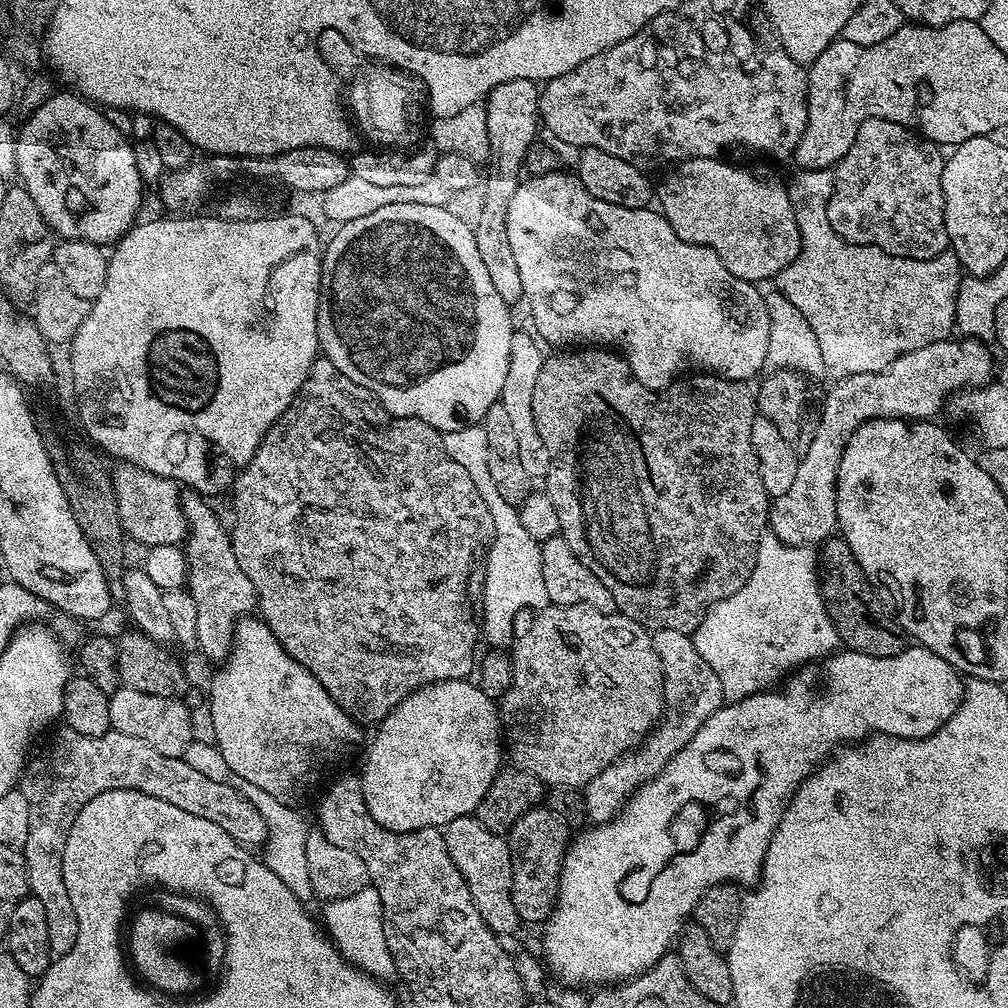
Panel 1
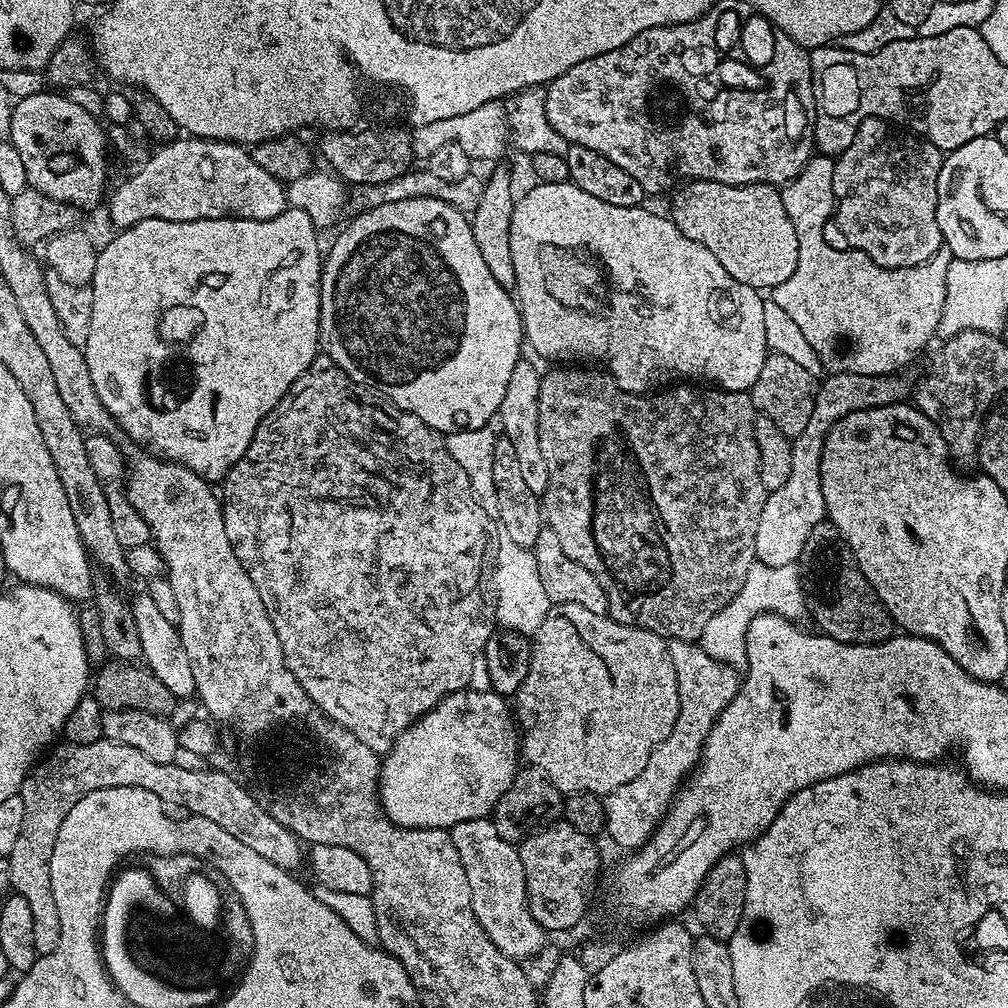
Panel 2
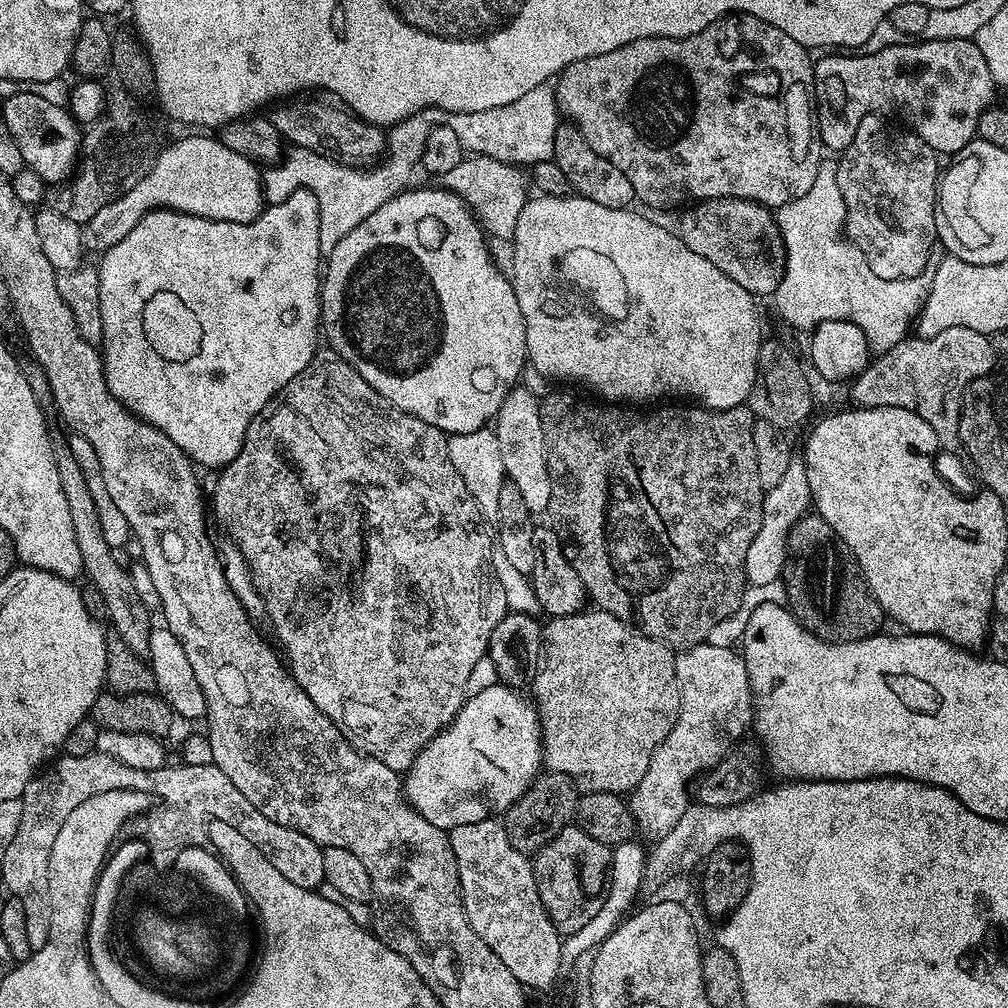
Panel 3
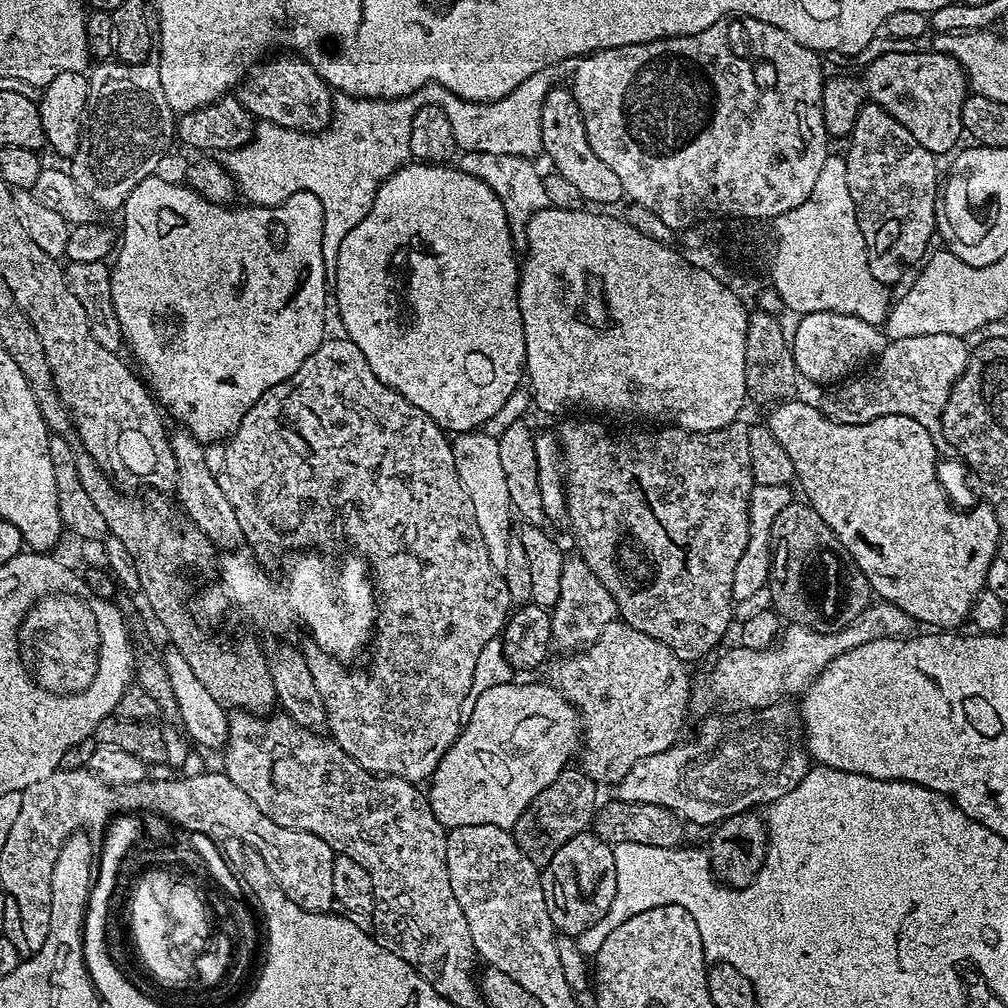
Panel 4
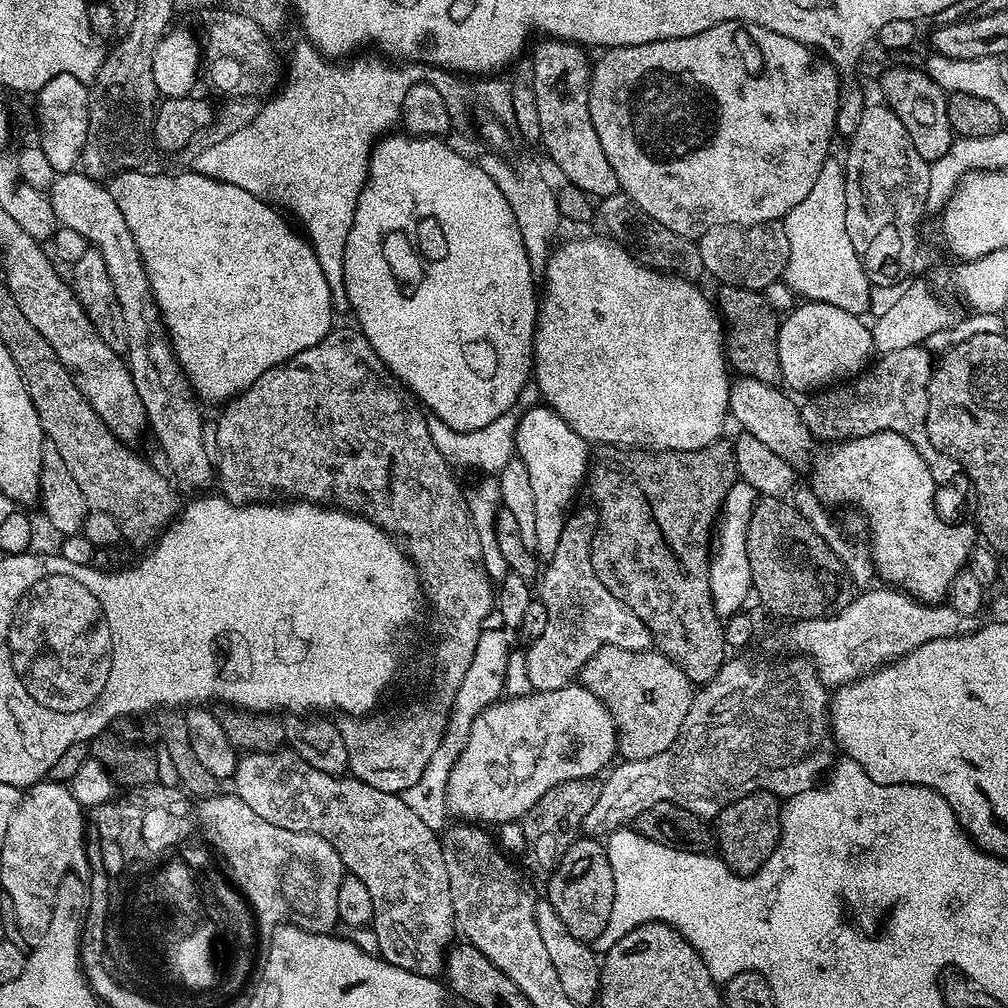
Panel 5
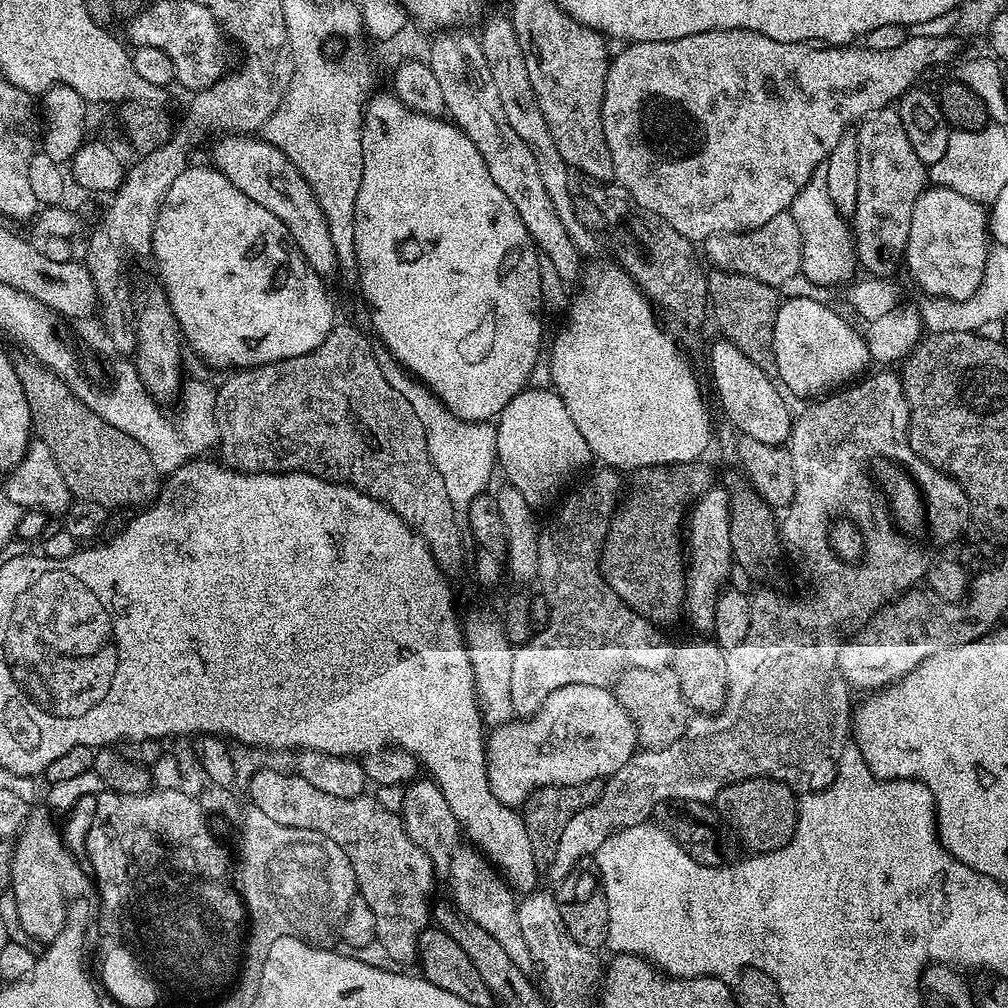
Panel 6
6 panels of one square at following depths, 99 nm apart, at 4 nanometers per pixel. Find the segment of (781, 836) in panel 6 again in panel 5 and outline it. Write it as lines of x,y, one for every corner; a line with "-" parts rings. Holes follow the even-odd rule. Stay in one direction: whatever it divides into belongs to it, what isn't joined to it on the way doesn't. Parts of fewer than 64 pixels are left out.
751,792
738,802
727,804
714,816
714,844
718,855
730,871
737,876
753,876
759,868
765,867
770,854
780,841
781,797
773,792

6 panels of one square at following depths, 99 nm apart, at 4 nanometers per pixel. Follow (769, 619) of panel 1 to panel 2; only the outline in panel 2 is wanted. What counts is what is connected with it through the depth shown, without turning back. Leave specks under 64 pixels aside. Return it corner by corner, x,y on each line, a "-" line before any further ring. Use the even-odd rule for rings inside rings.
759,562
753,564
742,590
738,590
736,597
706,622
706,630
702,630
698,641
700,647
710,654
710,658
737,670
743,669
748,662
744,635
752,619
761,612
777,612
793,622
800,622
806,616
806,589
801,573
795,567
771,568

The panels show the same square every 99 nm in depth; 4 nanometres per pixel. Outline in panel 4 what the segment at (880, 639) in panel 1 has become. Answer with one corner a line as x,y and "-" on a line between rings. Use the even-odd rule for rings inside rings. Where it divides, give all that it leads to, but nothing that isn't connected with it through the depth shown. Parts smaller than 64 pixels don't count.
807,502
788,504
774,518
770,538
773,554
766,592
772,595
771,607
781,621
801,624
815,632
837,632
850,626
873,603
874,593
866,574
858,570
834,530

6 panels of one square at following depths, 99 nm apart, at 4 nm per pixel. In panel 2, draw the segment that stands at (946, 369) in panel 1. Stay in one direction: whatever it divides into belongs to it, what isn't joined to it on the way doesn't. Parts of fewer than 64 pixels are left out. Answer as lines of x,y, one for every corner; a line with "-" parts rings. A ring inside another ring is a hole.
843,370
837,373
837,376
829,375
817,387
814,414
810,414
806,430
802,430
802,434
798,434
792,440
790,478
786,478
786,483
781,488
769,492
762,506
762,518
758,518
758,538
754,538
754,546
757,561
771,568
787,568
795,565
805,555
814,533
825,523
820,467
822,450
829,430
839,420
846,418
846,414
887,404
899,404
907,401
910,396
910,384
908,388
907,382
900,374
871,376

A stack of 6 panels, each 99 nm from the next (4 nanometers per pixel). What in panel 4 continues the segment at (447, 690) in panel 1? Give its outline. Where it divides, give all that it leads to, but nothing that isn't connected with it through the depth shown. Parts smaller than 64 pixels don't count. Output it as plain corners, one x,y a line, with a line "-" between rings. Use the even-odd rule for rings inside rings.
513,682
502,686
490,686
490,690
482,690
482,694
478,694
471,714
463,721
460,736
450,746
450,750
446,750
446,754
440,759
436,769
433,770
430,783
427,785
429,788
426,788
428,805
432,807
434,818
438,818
438,822
446,830
451,830
458,826
498,826
499,828
510,830
516,825
518,818
522,818
526,806
530,806
530,802
534,802
534,798
538,798
538,794
542,794
542,790
546,790
546,786
550,786
550,782
554,782
554,778
558,778
558,774
562,774
562,770
569,767
571,760
568,759
575,752
577,755
581,744
580,717
577,716
576,709
572,707
572,703
557,688
553,688
551,683
519,684
519,682

